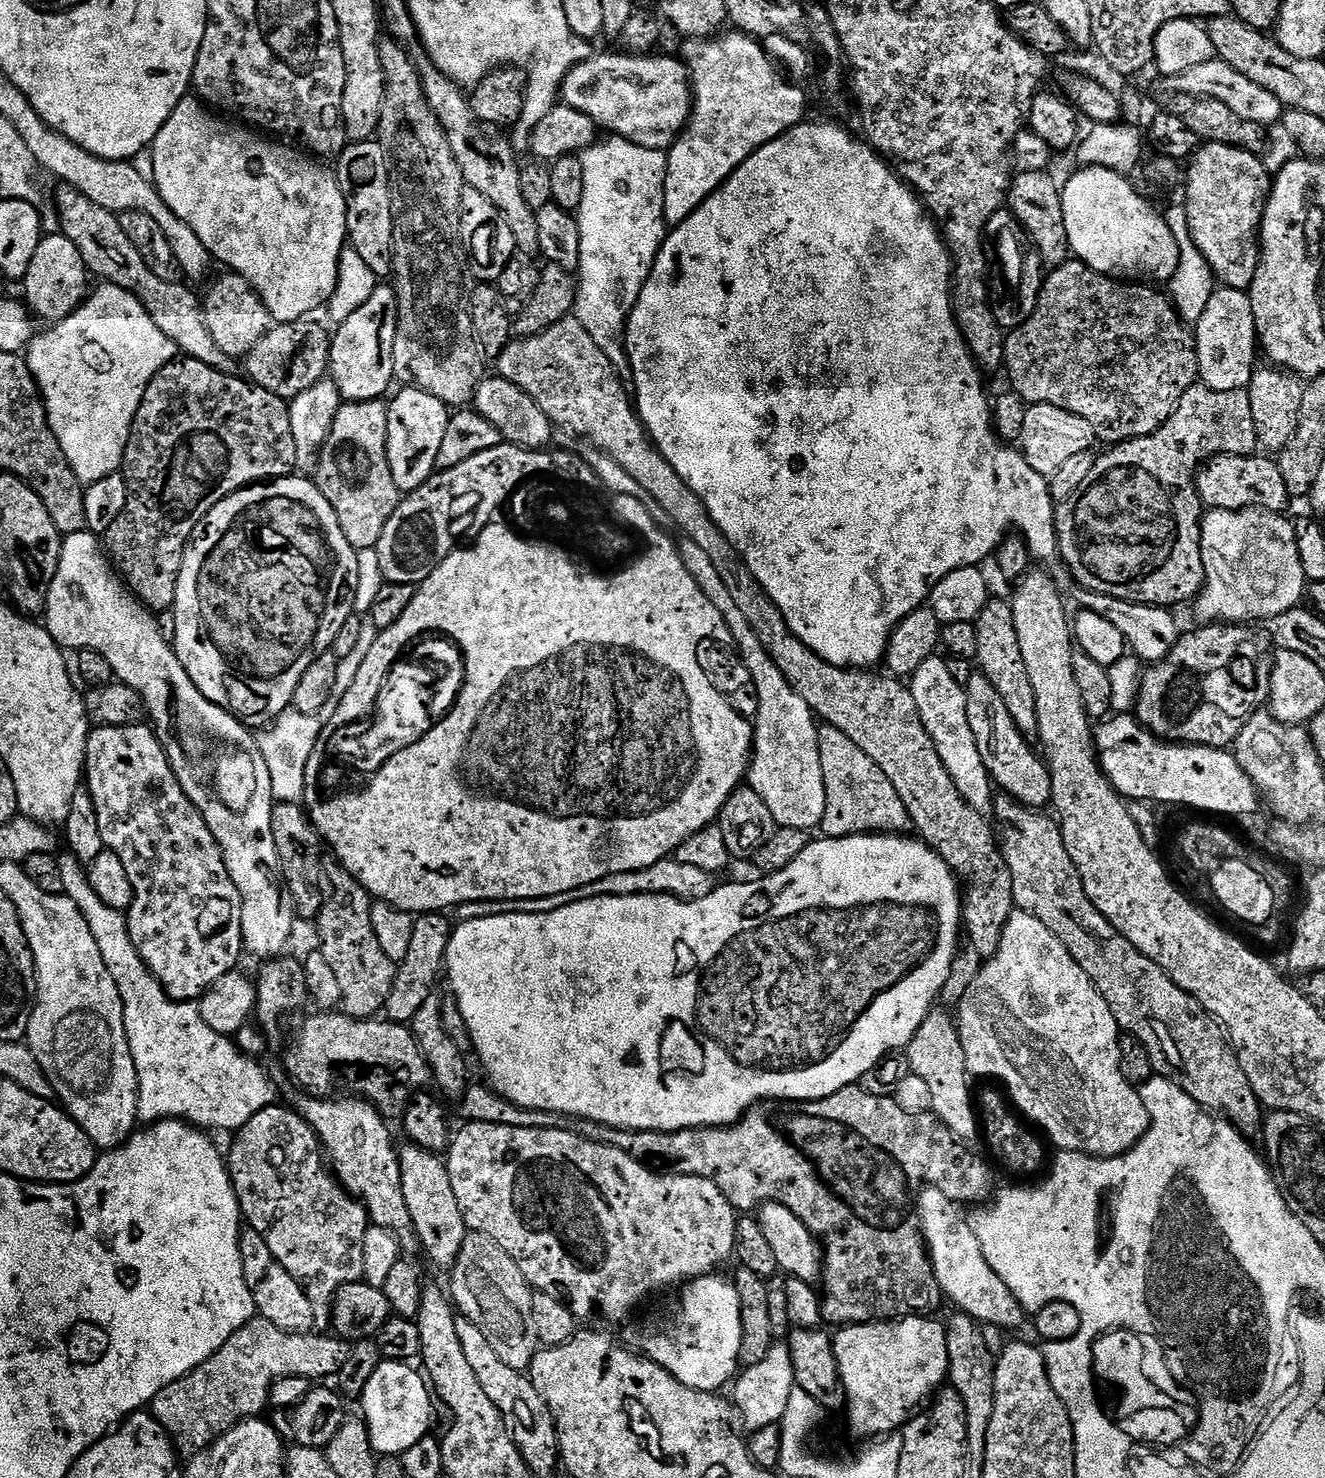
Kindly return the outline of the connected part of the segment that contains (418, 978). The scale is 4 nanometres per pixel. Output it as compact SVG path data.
M425 912L414 919L414 938L410 938L410 954L396 969L394 986L386 1005L387 1019L396 1021L397 1024L408 1024L418 1014L422 1002L434 995L432 988L436 979L441 979L442 969L446 964L448 954L448 939L452 937L453 921L447 920L447 915L439 912Z

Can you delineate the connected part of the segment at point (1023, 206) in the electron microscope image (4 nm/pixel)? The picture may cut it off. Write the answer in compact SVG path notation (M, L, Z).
M1047 171L1016 172L1010 180L1006 208L1039 253L1041 265L1051 270L1069 259L1070 249L1066 238L1066 218L1062 218L1062 188L1058 180L1056 184L1055 178L1048 175Z

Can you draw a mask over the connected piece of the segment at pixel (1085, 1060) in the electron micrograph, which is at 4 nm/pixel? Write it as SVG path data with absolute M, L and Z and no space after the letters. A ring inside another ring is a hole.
M1013 910L1004 927L1002 942L992 957L984 962L983 968L978 970L978 978L970 982L970 990L960 999L958 1005L958 1027L962 1038L962 1050L966 1050L968 1070L973 1077L997 1076L1002 1083L1008 1084L1008 1092L1012 1100L1033 1120L1041 1124L1052 1135L1056 1148L1065 1152L1084 1152L1090 1156L1112 1157L1120 1156L1140 1141L1147 1134L1150 1127L1150 1117L1146 1106L1142 1102L1139 1091L1126 1082L1120 1065L1120 1038L1122 1029L1114 1018L1106 998L1094 986L1092 979L1082 970L1082 966L1066 950L1066 946L1052 931L1031 912Z

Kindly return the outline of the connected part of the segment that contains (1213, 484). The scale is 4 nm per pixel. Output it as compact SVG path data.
M1262 454L1212 456L1197 469L1196 488L1201 503L1210 510L1260 508L1283 513L1292 500L1277 461Z

